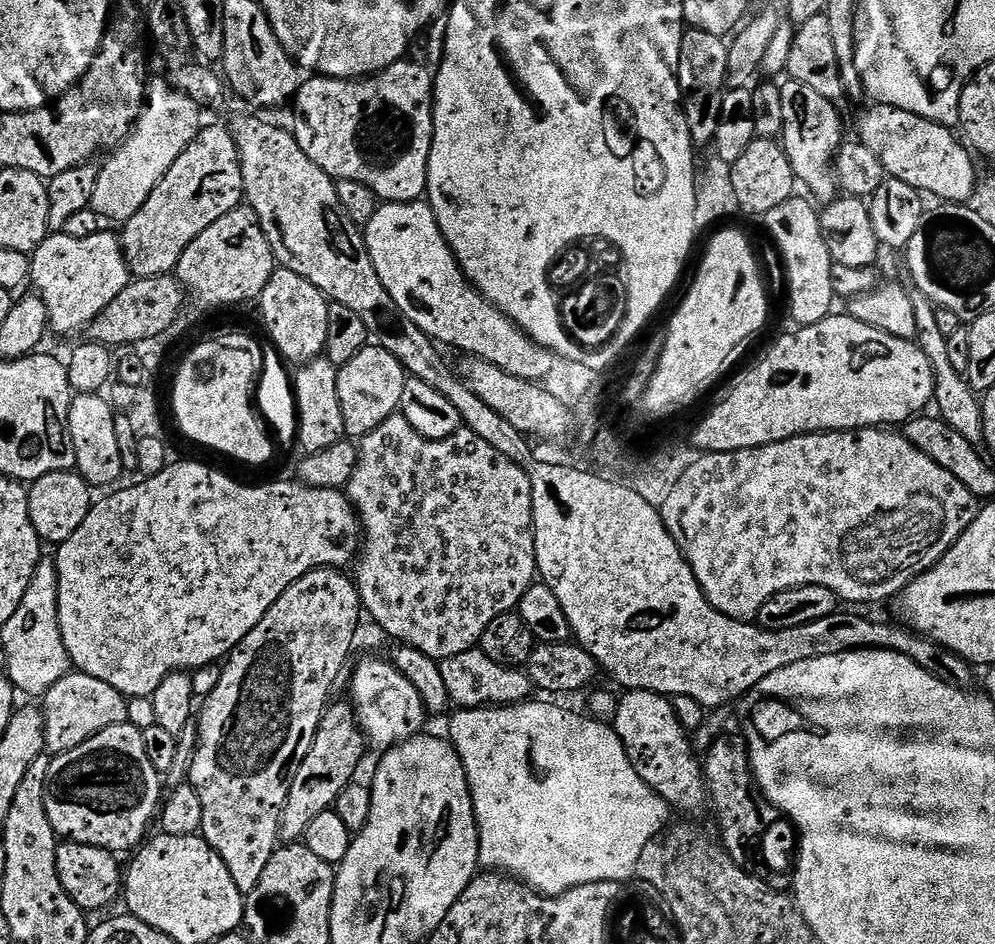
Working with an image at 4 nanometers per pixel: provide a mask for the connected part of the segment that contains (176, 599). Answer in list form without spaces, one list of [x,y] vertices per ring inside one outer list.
[[[180,460],[177,464],[168,462],[157,476],[141,479],[139,484],[140,488],[128,488],[125,492],[110,497],[104,512],[92,510],[79,530],[55,549],[54,583],[57,586],[57,612],[62,641],[68,640],[68,652],[76,656],[76,664],[80,664],[80,668],[88,668],[88,672],[95,672],[96,678],[100,678],[102,682],[116,684],[116,688],[124,688],[124,692],[136,692],[141,698],[147,698],[163,684],[164,688],[173,673],[187,673],[189,670],[223,661],[236,647],[243,645],[249,631],[246,626],[262,622],[273,604],[291,585],[315,568],[331,566],[345,569],[352,560],[352,553],[357,553],[360,548],[362,526],[356,511],[341,489],[327,488],[325,492],[312,492],[312,486],[294,478],[276,480],[262,486],[246,486],[216,468],[207,468],[200,460]]]

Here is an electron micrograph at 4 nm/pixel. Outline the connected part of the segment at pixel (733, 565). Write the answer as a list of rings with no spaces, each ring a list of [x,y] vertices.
[[[859,431],[854,432],[821,432],[819,434],[809,434],[807,436],[795,436],[789,440],[783,440],[777,444],[767,444],[761,448],[748,448],[745,452],[713,452],[711,454],[704,454],[699,459],[694,460],[693,465],[683,475],[682,480],[675,486],[674,492],[667,498],[667,513],[665,518],[668,519],[668,524],[672,526],[671,532],[675,537],[680,538],[680,544],[684,544],[684,548],[688,548],[688,556],[692,556],[692,564],[696,564],[696,572],[700,572],[700,580],[704,580],[704,588],[708,588],[708,596],[712,596],[712,600],[716,600],[716,604],[720,604],[720,608],[724,608],[722,615],[728,612],[736,612],[733,617],[736,620],[743,620],[745,618],[752,618],[759,613],[763,604],[770,598],[774,598],[780,592],[791,592],[794,588],[806,588],[815,586],[818,588],[825,588],[830,590],[832,595],[839,598],[841,601],[849,600],[852,604],[876,604],[879,600],[888,600],[899,597],[904,589],[916,579],[917,576],[924,575],[928,571],[929,561],[924,561],[932,552],[932,547],[937,547],[936,540],[936,508],[932,508],[932,504],[928,504],[928,500],[924,500],[924,496],[912,496],[912,492],[904,492],[904,484],[892,484],[892,480],[872,480],[877,469],[875,467],[868,467],[860,464],[860,436]]]

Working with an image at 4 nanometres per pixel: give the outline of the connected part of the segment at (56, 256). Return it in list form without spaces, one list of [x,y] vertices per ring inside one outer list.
[[[111,229],[94,232],[88,236],[79,235],[76,242],[76,282],[67,277],[67,264],[70,260],[68,240],[73,233],[53,231],[30,255],[29,283],[38,290],[57,283],[57,290],[45,295],[49,323],[53,333],[70,334],[89,327],[114,302],[122,290],[129,287],[132,275],[121,250],[121,237]]]

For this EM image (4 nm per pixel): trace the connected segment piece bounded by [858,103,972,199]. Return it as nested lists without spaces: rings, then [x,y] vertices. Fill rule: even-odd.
[[[878,103],[871,107],[868,113],[859,117],[858,122],[866,124],[864,134],[869,137],[869,143],[880,151],[896,176],[922,188],[930,188],[942,196],[956,199],[968,196],[969,188],[972,188],[972,168],[968,162],[970,152],[953,129],[944,132],[943,124],[927,120],[919,112],[907,112]]]

